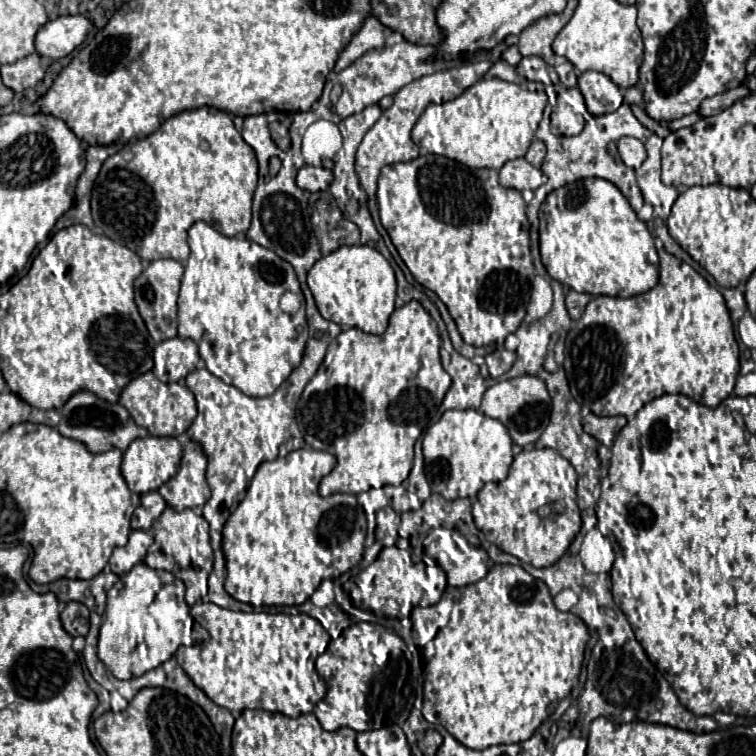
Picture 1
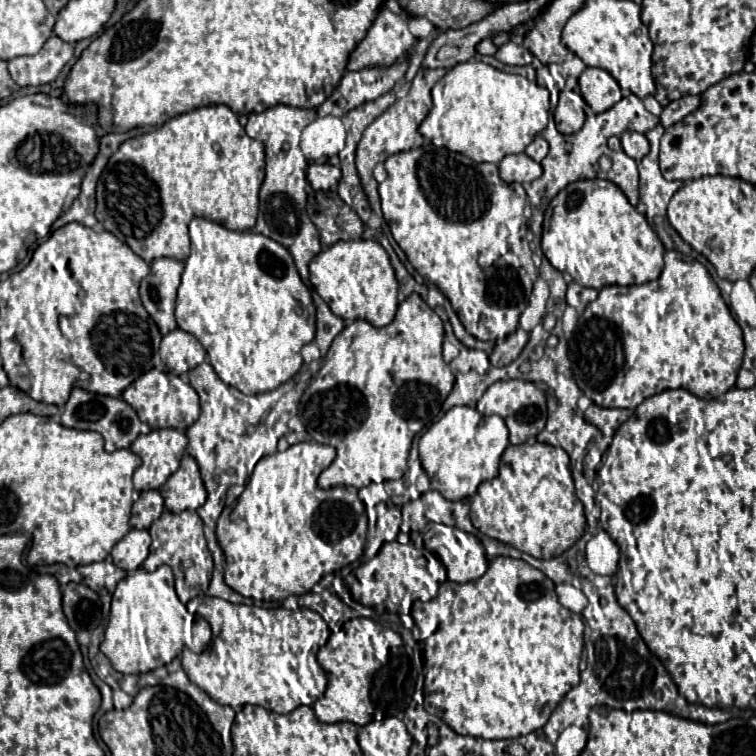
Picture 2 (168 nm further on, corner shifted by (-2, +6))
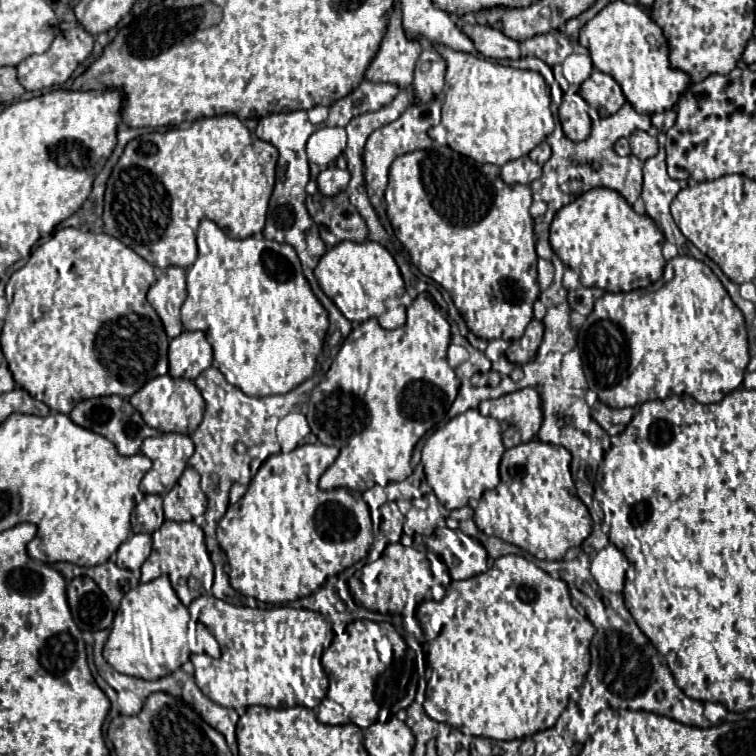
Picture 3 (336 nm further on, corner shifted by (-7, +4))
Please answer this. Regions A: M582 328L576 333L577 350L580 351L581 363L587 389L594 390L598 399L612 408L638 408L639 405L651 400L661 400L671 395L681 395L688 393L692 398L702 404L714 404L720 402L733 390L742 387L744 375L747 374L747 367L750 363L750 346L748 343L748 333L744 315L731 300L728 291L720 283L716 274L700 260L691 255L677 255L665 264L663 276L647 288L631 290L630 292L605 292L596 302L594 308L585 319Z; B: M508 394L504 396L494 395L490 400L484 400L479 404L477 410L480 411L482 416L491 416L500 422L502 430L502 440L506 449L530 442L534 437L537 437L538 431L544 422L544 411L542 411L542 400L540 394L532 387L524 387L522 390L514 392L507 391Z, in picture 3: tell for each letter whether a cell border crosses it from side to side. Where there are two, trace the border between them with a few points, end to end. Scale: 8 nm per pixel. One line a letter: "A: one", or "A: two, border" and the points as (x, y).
A: one
B: one

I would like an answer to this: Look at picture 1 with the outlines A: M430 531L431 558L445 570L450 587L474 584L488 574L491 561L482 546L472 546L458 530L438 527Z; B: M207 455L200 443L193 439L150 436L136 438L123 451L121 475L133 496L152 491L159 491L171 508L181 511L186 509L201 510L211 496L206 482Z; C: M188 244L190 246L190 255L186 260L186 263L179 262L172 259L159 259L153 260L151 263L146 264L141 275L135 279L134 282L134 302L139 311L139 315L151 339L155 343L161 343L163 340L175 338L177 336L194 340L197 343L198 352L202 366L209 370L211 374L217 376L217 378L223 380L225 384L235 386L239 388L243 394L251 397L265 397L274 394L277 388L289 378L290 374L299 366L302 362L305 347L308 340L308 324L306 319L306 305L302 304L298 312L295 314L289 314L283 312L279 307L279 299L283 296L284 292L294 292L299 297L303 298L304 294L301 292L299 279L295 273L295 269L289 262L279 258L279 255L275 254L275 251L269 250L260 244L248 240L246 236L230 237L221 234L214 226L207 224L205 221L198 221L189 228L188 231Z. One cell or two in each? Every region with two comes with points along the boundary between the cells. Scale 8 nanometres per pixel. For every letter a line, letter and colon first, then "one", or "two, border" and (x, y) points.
A: one
B: two, border (183, 442), (177, 470), (158, 490)
C: two, border (184, 263), (177, 295), (178, 335)

